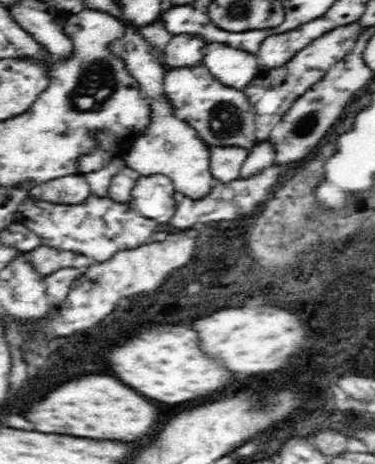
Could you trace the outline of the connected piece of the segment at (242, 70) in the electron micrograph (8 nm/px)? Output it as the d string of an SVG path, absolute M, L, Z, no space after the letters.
M205 45L203 49L203 65L217 77L217 79L233 89L243 91L243 87L257 75L259 65L255 55L245 51L231 49L227 45Z

